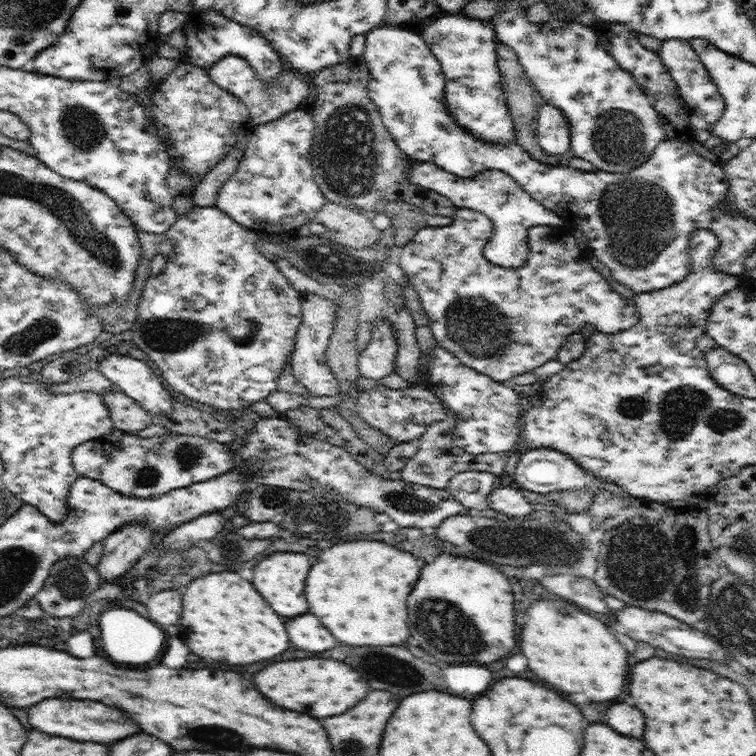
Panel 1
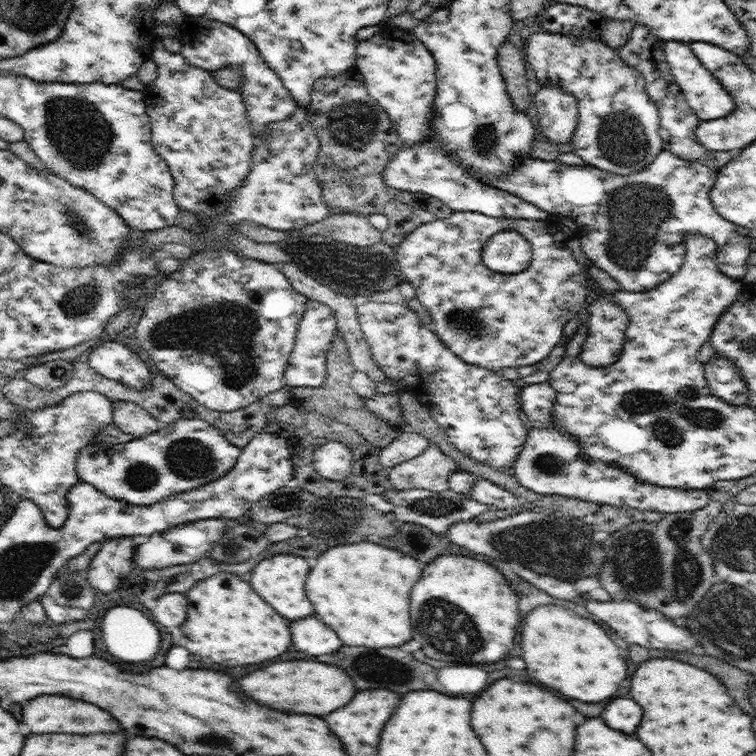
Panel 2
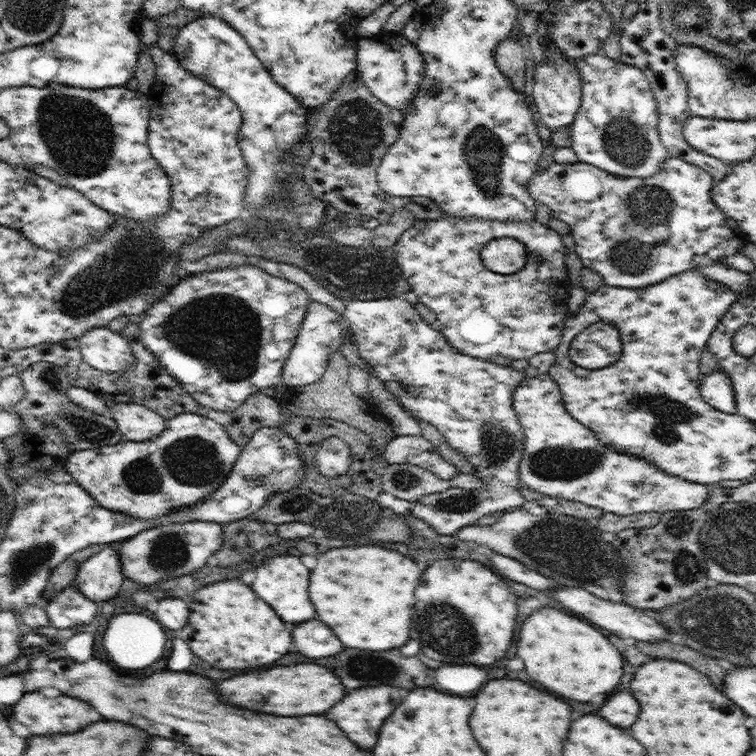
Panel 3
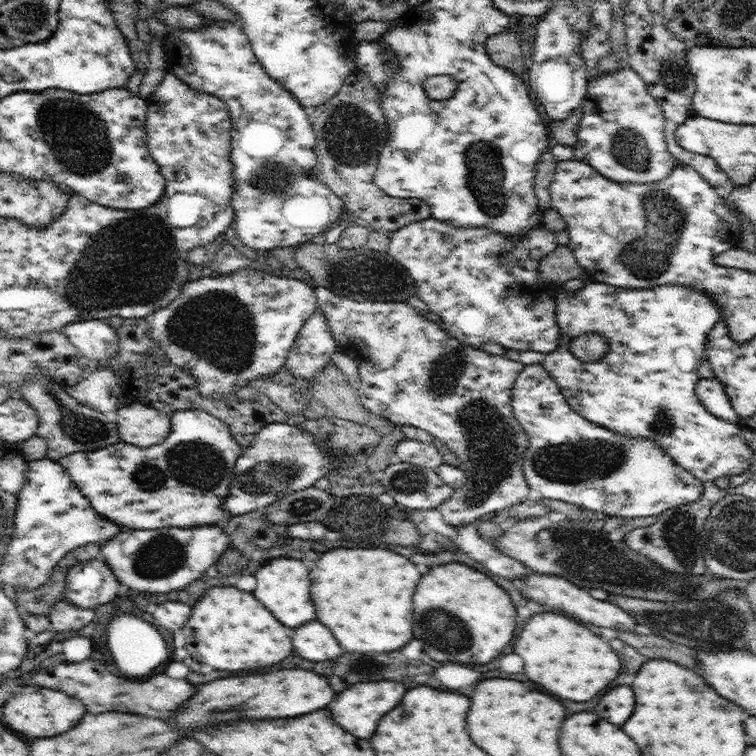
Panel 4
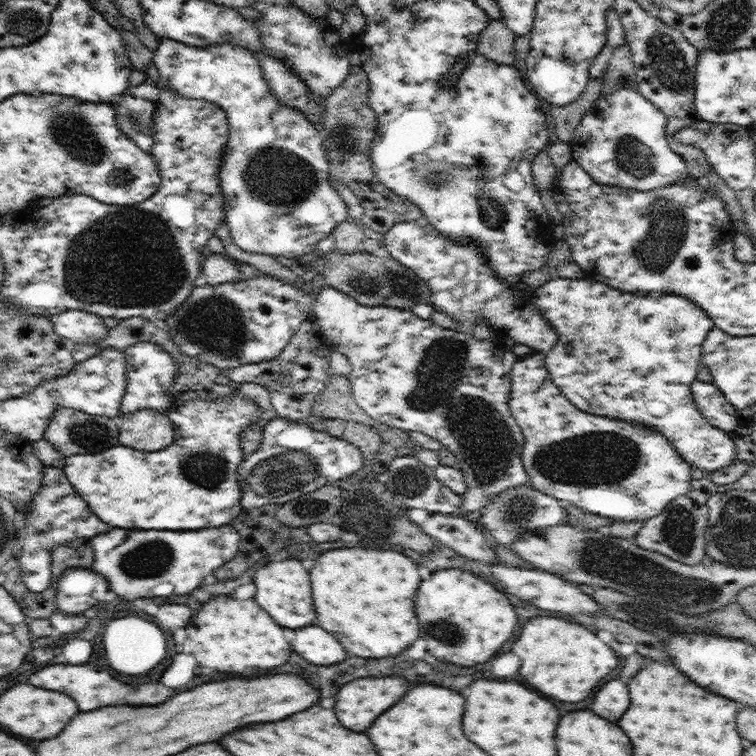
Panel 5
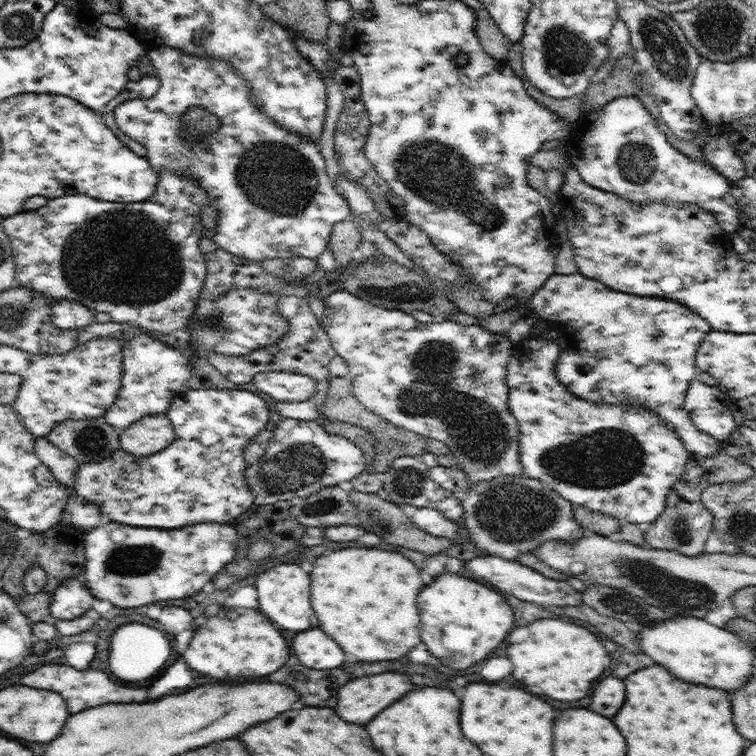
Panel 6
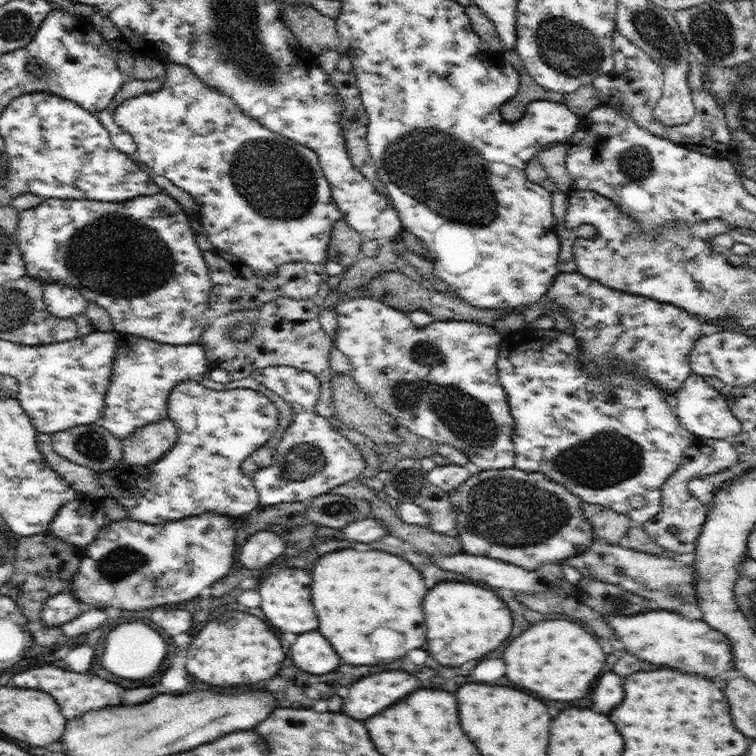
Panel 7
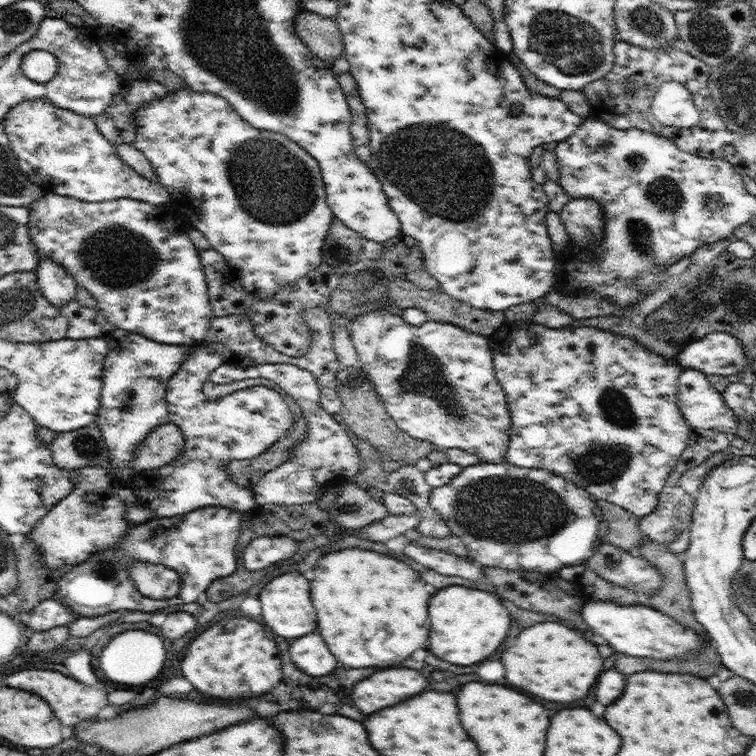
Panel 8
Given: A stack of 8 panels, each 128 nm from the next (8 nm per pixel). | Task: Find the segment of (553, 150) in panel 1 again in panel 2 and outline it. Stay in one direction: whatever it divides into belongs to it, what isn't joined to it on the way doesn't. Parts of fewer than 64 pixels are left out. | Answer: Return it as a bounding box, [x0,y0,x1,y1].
[533,85,579,146]

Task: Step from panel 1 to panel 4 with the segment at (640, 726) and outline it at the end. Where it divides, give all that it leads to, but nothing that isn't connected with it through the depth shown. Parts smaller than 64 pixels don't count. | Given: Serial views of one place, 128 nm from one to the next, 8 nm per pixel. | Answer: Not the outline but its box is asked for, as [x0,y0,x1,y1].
[594,686,634,724]

